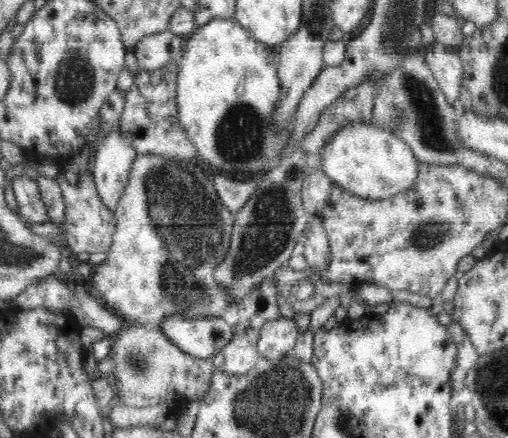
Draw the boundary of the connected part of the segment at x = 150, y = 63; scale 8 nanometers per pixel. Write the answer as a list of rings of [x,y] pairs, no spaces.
[[[168,30],[144,37],[134,49],[138,71],[152,71],[177,59],[185,47],[185,41]]]

